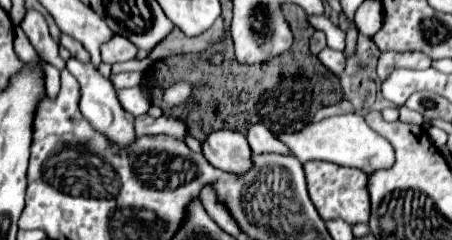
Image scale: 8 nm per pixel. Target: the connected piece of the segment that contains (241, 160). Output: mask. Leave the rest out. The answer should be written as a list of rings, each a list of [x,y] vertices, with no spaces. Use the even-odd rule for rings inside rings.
[[[220,129],[210,133],[202,141],[202,153],[216,169],[232,175],[244,175],[254,167],[252,149],[246,137],[238,131]]]

